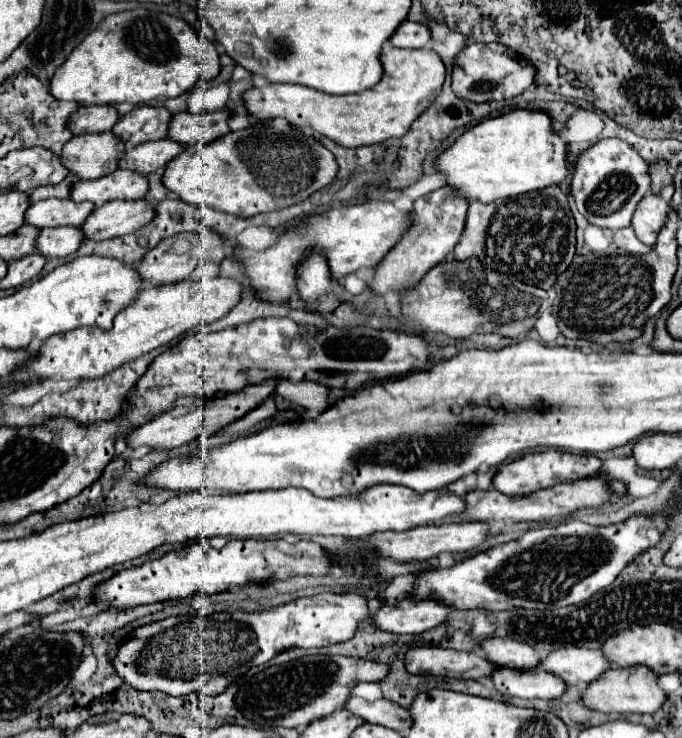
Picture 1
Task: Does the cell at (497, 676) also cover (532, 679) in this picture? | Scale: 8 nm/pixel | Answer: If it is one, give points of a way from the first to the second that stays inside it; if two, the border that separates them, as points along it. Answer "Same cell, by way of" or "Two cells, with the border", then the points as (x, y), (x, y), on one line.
Same cell, by way of (510, 679)

